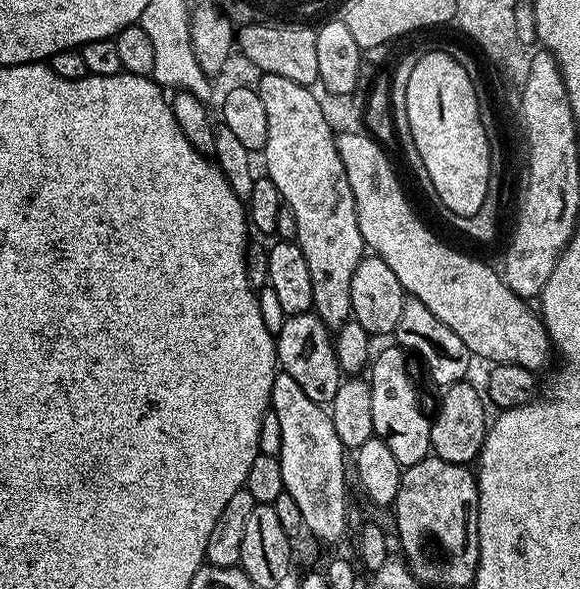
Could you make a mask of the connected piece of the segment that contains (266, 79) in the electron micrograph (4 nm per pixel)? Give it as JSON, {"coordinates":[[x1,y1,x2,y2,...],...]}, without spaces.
{"coordinates":[[264,72,257,91,269,121,269,138,265,138,261,153,267,163,265,176,272,180,282,203,297,222,295,240,301,246,301,254,305,254,305,262,309,262,309,278,313,282,312,309,328,328,337,330,352,319,353,270,357,270,357,262,365,255,353,190,335,145,337,133,325,122,325,114,321,114,321,106,308,85]]}

